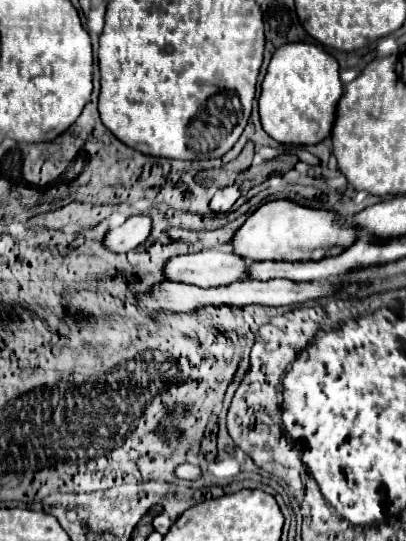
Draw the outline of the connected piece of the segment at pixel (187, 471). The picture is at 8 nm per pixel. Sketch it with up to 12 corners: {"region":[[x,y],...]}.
{"region":[[184,463],[176,469],[176,477],[194,481],[202,475],[198,465]]}

